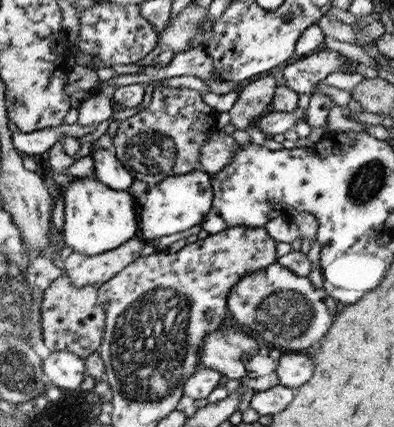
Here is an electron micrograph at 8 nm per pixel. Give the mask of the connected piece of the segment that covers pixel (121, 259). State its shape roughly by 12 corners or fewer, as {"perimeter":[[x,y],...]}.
{"perimeter":[[139,236],[109,252],[73,252],[64,274],[75,288],[99,288],[141,256]]}

